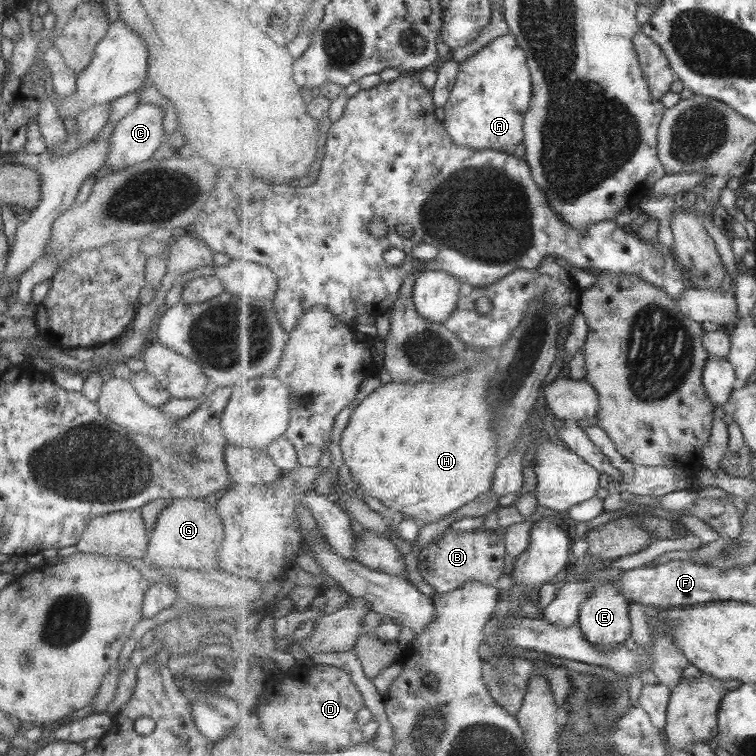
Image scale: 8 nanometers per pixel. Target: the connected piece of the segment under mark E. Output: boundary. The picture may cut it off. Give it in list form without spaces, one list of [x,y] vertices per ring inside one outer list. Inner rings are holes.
[[[614,584],[600,585],[598,589],[592,592],[590,600],[586,600],[580,623],[586,638],[600,650],[608,652],[612,648],[618,648],[620,644],[626,644],[632,638],[632,618],[630,616],[630,600],[620,594],[620,589]]]

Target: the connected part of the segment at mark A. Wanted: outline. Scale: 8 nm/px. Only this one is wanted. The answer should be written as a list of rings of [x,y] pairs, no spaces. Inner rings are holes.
[[[511,32],[498,37],[490,44],[480,49],[461,64],[458,83],[452,91],[450,102],[445,107],[447,110],[444,121],[452,138],[470,149],[500,150],[511,152],[516,146],[526,140],[525,120],[532,109],[534,98],[534,82],[527,50],[520,46],[519,39]]]

